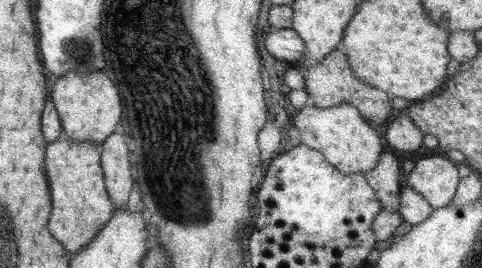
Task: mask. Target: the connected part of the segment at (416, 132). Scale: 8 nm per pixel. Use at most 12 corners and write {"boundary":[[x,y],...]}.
{"boundary":[[408,115],[394,118],[383,133],[402,152],[423,146],[425,134]]}

